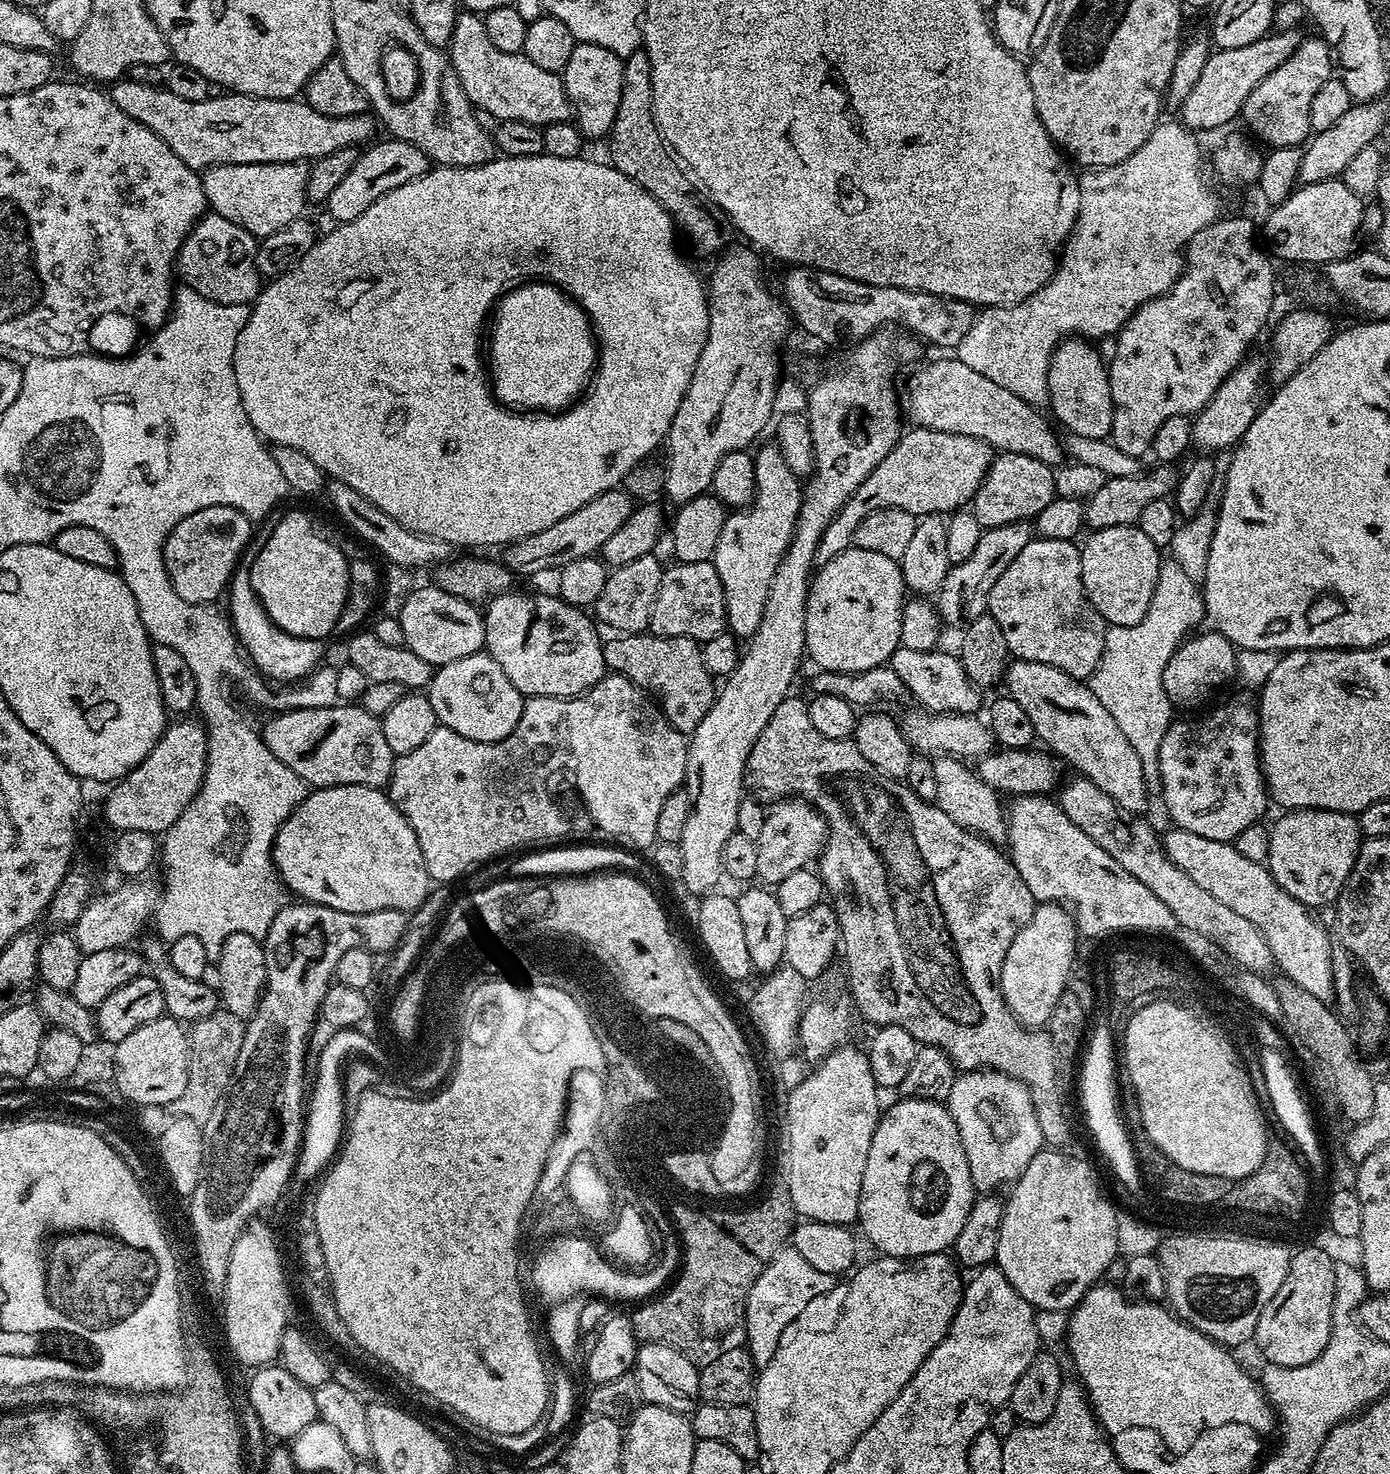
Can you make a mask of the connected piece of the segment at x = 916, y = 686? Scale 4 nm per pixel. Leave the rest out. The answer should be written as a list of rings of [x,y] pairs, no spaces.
[[[899,647],[892,656],[890,665],[895,673],[902,678],[902,682],[909,688],[911,699],[921,709],[934,713],[957,712],[963,716],[979,713],[981,689],[972,683],[966,674],[959,655],[933,650],[919,652]]]

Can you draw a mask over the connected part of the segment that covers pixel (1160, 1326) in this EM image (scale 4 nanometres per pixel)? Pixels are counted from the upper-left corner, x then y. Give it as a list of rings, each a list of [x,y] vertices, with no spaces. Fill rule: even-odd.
[[[1108,1282],[1097,1284],[1071,1309],[1067,1344],[1072,1364],[1076,1367],[1075,1379],[1087,1392],[1092,1415],[1101,1428],[1116,1431],[1133,1421],[1136,1424],[1150,1424],[1159,1428],[1173,1444],[1185,1446],[1187,1439],[1200,1431],[1202,1423],[1240,1418],[1247,1412],[1264,1412],[1268,1407],[1259,1379],[1251,1376],[1228,1353],[1231,1351],[1225,1345],[1217,1344],[1209,1336],[1191,1328],[1163,1303],[1129,1298],[1119,1287]]]

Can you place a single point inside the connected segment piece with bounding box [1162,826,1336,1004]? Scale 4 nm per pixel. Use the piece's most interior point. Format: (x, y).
(1300, 946)

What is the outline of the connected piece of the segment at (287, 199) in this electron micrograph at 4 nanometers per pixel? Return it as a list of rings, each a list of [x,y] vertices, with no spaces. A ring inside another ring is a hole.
[[[298,160],[269,164],[213,164],[202,172],[204,193],[215,215],[234,222],[239,228],[249,232],[253,238],[263,238],[274,234],[274,230],[282,230],[286,222],[294,222],[305,215],[304,204],[309,203],[306,194],[308,169],[307,163]]]

